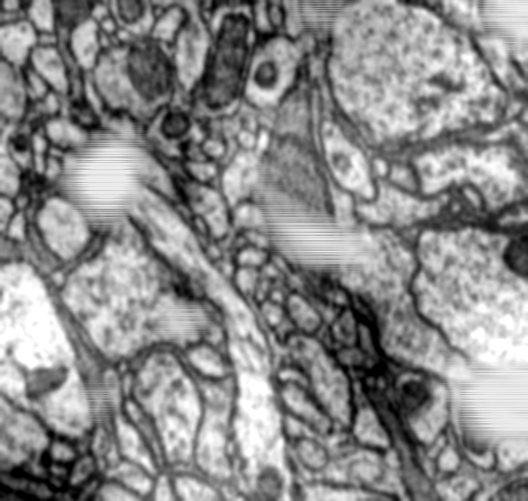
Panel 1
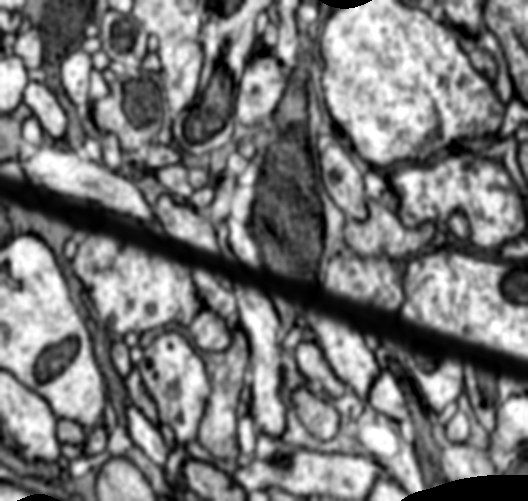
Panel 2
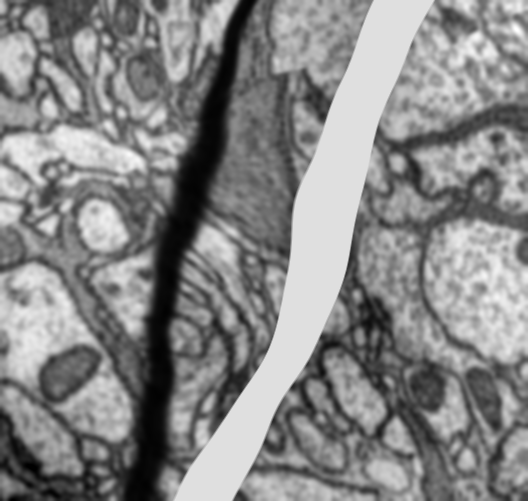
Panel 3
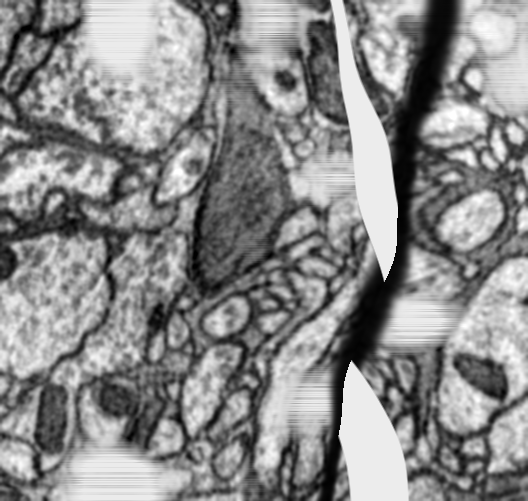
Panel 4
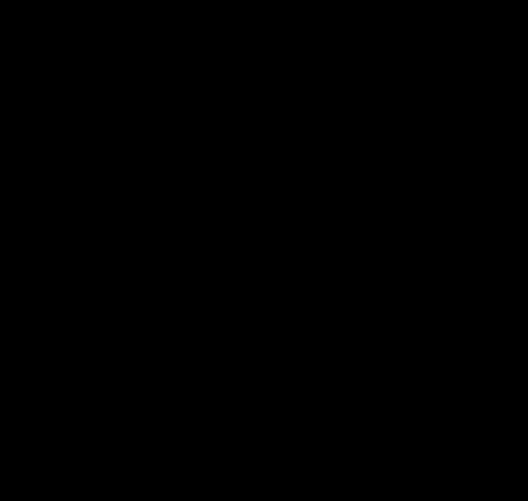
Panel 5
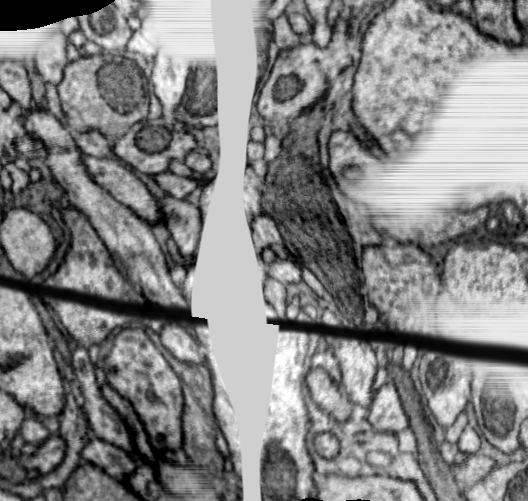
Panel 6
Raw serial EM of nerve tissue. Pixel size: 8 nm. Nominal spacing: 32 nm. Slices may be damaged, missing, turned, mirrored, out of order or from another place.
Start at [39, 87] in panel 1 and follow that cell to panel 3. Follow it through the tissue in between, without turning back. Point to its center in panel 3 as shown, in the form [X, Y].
[49, 104]

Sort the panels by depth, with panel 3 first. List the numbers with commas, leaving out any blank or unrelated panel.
3, 2, 4, 1, 6

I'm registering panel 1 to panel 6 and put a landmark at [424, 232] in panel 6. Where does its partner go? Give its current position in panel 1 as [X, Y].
[397, 217]

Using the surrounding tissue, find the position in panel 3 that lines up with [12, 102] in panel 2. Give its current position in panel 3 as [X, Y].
[23, 72]

